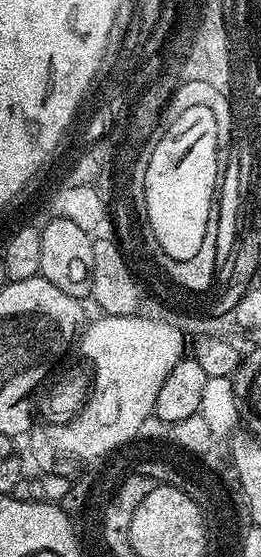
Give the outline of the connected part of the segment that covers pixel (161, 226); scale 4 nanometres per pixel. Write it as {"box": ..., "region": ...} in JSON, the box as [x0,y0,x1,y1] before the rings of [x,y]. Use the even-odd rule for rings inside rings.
{"box":[142,107,218,263],"region":[[[208,107],[203,109],[190,109],[190,113],[186,113],[186,117],[182,117],[182,121],[178,121],[178,125],[174,125],[174,129],[170,129],[170,133],[166,133],[166,141],[162,141],[162,145],[158,145],[158,153],[154,153],[154,161],[150,161],[150,174],[146,176],[146,182],[142,184],[142,200],[146,202],[146,214],[148,215],[148,223],[150,231],[154,235],[154,240],[160,243],[160,247],[170,256],[171,262],[179,263],[188,261],[196,255],[196,251],[200,248],[200,243],[204,240],[204,227],[211,225],[210,213],[212,207],[212,199],[214,191],[218,187],[215,180],[216,163],[218,162],[218,140],[216,139],[216,119],[212,119],[212,111],[208,111]]]}

